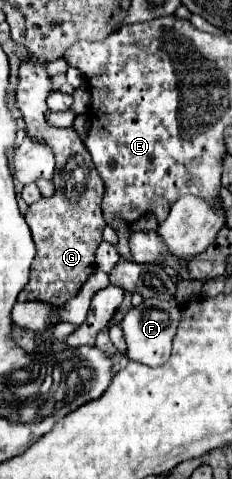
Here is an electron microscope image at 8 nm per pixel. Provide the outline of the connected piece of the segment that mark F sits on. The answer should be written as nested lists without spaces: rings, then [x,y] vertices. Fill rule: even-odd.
[[[152,297],[136,307],[130,307],[126,311],[124,319],[120,321],[124,339],[128,345],[128,357],[132,361],[140,361],[150,367],[158,367],[158,365],[166,363],[166,359],[170,357],[170,349],[172,349],[174,327],[178,327],[178,315],[180,315],[180,307],[178,307],[176,299],[162,301],[158,297]]]

